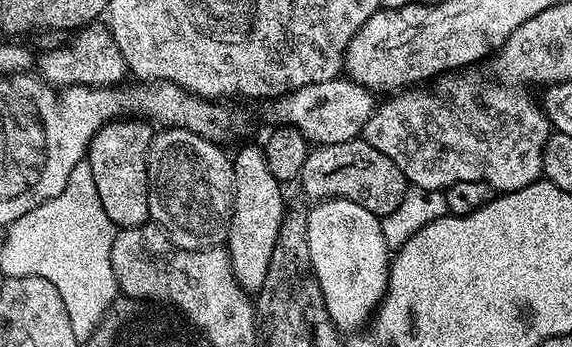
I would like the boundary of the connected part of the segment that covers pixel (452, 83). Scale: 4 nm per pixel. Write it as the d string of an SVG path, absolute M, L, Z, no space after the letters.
M446 75L437 82L438 86L434 90L426 89L430 87L410 87L405 91L395 92L386 102L375 104L374 113L368 119L368 123L362 129L360 134L361 140L368 142L376 151L388 155L396 167L406 176L407 182L416 188L430 188L446 190L452 183L461 181L483 181L492 186L495 191L502 193L511 193L520 187L528 187L533 181L539 180L543 176L542 160L544 159L544 147L546 140L550 138L552 126L546 114L542 111L542 106L537 100L534 101L522 89L512 89L504 85L498 86L494 81L477 81L476 78L470 77L465 81L462 75Z

